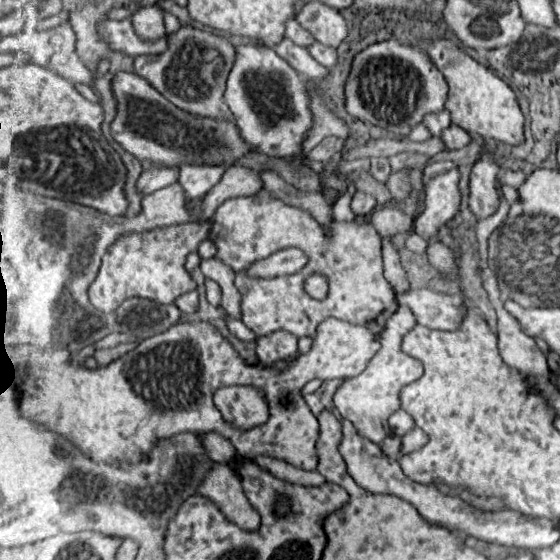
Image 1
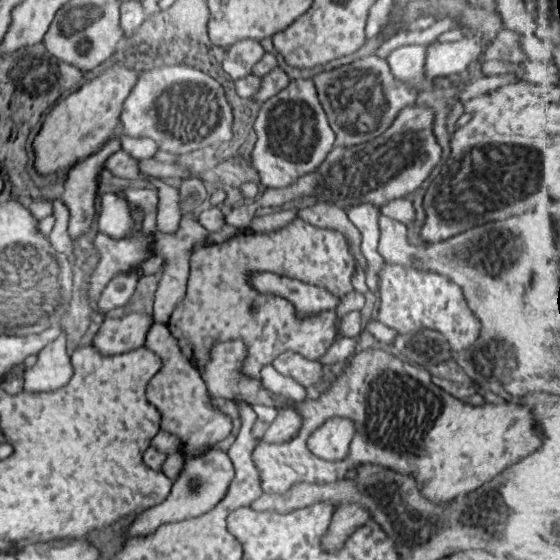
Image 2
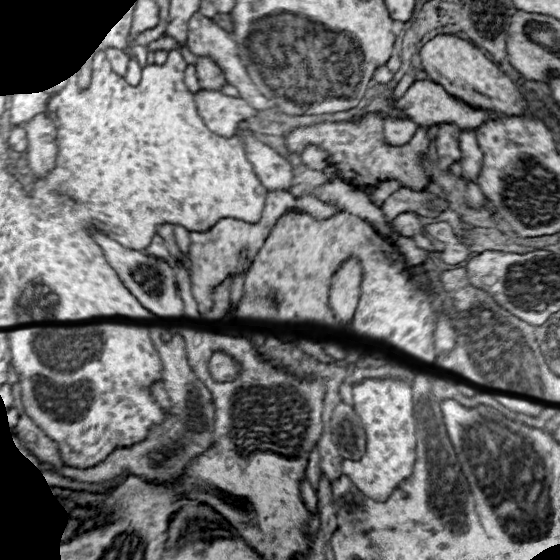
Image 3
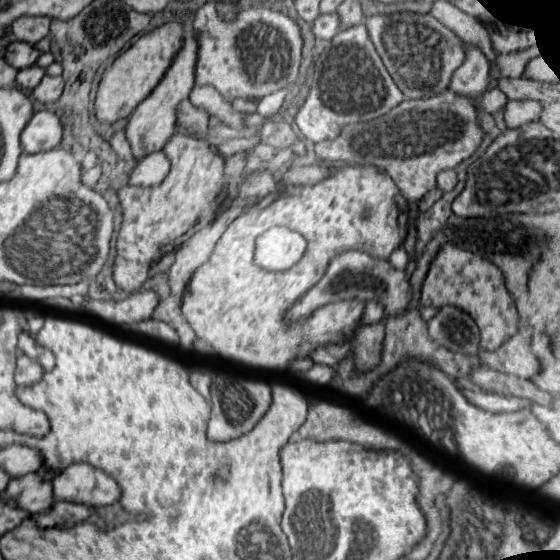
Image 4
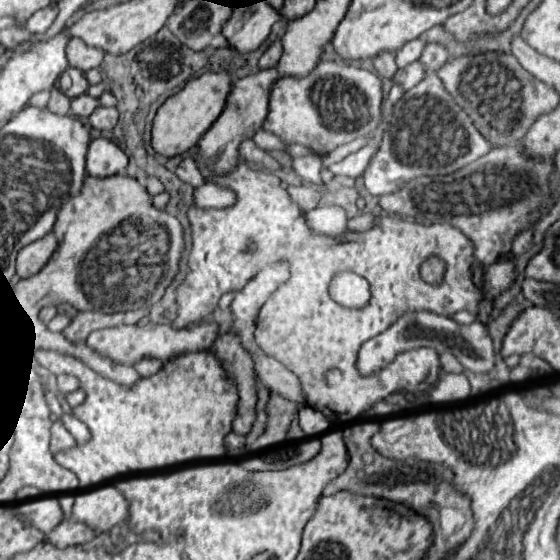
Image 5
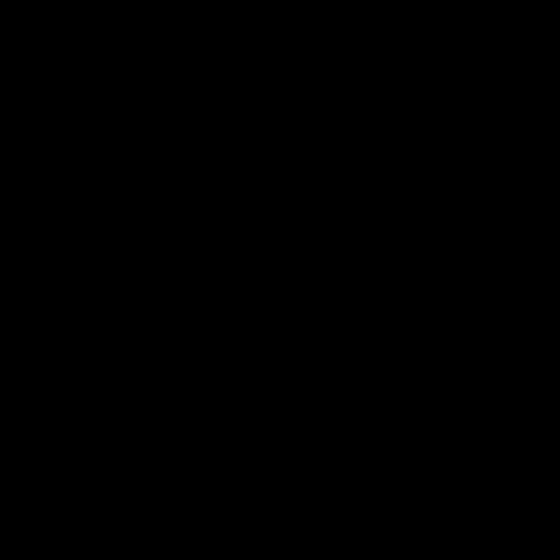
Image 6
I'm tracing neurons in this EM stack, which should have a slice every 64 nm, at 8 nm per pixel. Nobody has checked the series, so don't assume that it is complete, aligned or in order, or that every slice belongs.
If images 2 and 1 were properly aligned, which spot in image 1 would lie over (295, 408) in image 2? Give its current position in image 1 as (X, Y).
(276, 382)

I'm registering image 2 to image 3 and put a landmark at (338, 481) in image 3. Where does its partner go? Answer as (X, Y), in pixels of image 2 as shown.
(466, 368)

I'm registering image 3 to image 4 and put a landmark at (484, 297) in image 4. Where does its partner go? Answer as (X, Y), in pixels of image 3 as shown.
(386, 463)

